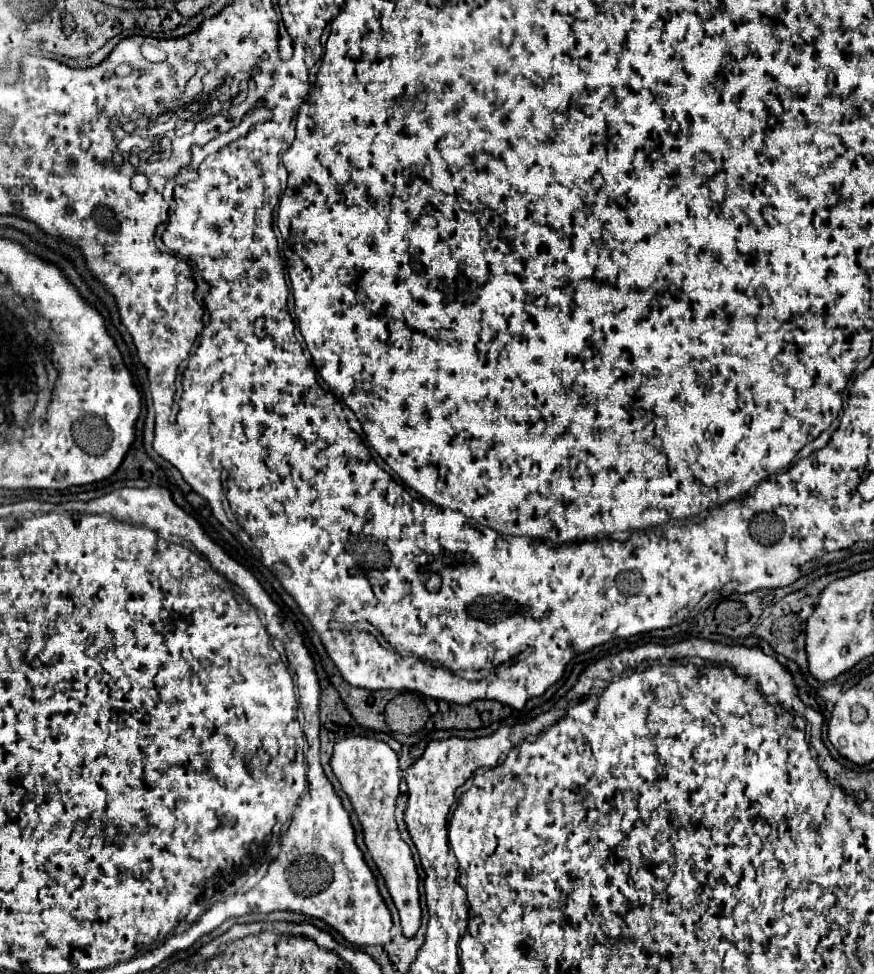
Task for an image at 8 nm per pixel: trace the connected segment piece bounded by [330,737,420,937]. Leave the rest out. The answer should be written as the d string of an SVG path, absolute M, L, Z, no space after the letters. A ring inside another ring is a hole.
M348 737L334 745L330 765L342 785L342 791L352 801L352 807L364 831L366 847L376 867L380 869L386 881L386 887L394 899L394 905L400 913L402 933L406 937L414 937L420 927L420 893L418 893L418 873L416 873L410 847L402 841L394 821L394 803L400 793L398 791L398 785L400 785L398 757L382 741L376 741L370 737Z

